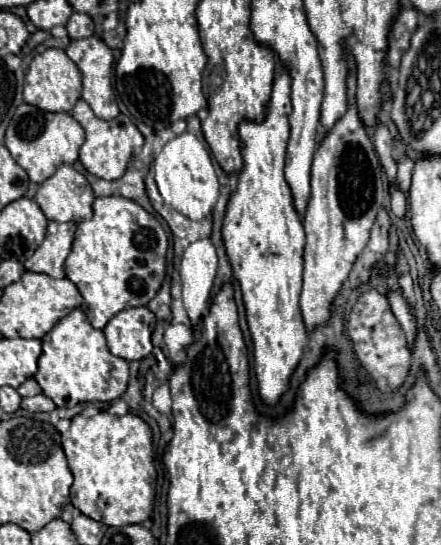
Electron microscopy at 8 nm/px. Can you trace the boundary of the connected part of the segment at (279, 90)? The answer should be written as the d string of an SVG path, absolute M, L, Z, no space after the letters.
M280 69L280 75L274 79L272 97L268 103L268 115L262 123L242 121L240 123L240 149L244 167L238 175L238 189L232 193L222 225L222 237L226 245L228 259L232 263L234 279L238 279L242 289L242 301L246 307L248 329L254 343L254 373L258 381L260 399L268 405L276 405L280 397L290 387L290 377L298 367L304 347L308 341L306 327L300 315L300 289L302 289L302 253L304 253L304 229L298 213L292 205L292 193L284 179L284 159L286 159L286 143L288 143L288 115L292 111L290 103L290 77L286 69Z

